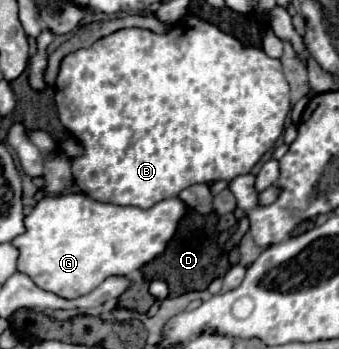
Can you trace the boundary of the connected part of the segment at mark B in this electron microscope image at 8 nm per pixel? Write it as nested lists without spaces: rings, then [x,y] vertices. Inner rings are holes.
[[[185,16],[183,20],[179,20],[169,34],[155,34],[145,28],[117,30],[97,40],[89,48],[81,48],[67,54],[61,60],[61,70],[55,82],[55,104],[59,110],[59,120],[85,146],[85,154],[73,160],[73,178],[77,186],[87,196],[99,202],[109,202],[109,204],[119,204],[119,206],[139,206],[139,208],[151,208],[159,200],[173,198],[183,188],[189,188],[193,184],[211,184],[215,180],[229,182],[231,178],[239,174],[251,172],[253,166],[261,160],[261,156],[267,150],[271,150],[277,138],[281,136],[287,112],[291,110],[291,106],[287,106],[287,100],[289,100],[289,84],[285,80],[281,62],[277,58],[269,58],[263,50],[255,46],[243,46],[237,38],[221,32],[217,26],[207,24],[195,16]]]

